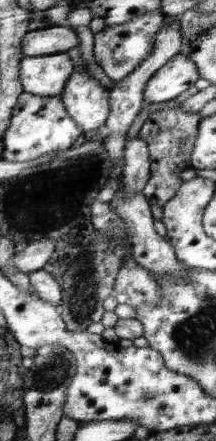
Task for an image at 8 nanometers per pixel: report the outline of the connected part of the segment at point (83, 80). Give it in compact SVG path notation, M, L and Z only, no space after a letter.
M79 64L60 96L69 117L84 134L106 124L110 92Z

